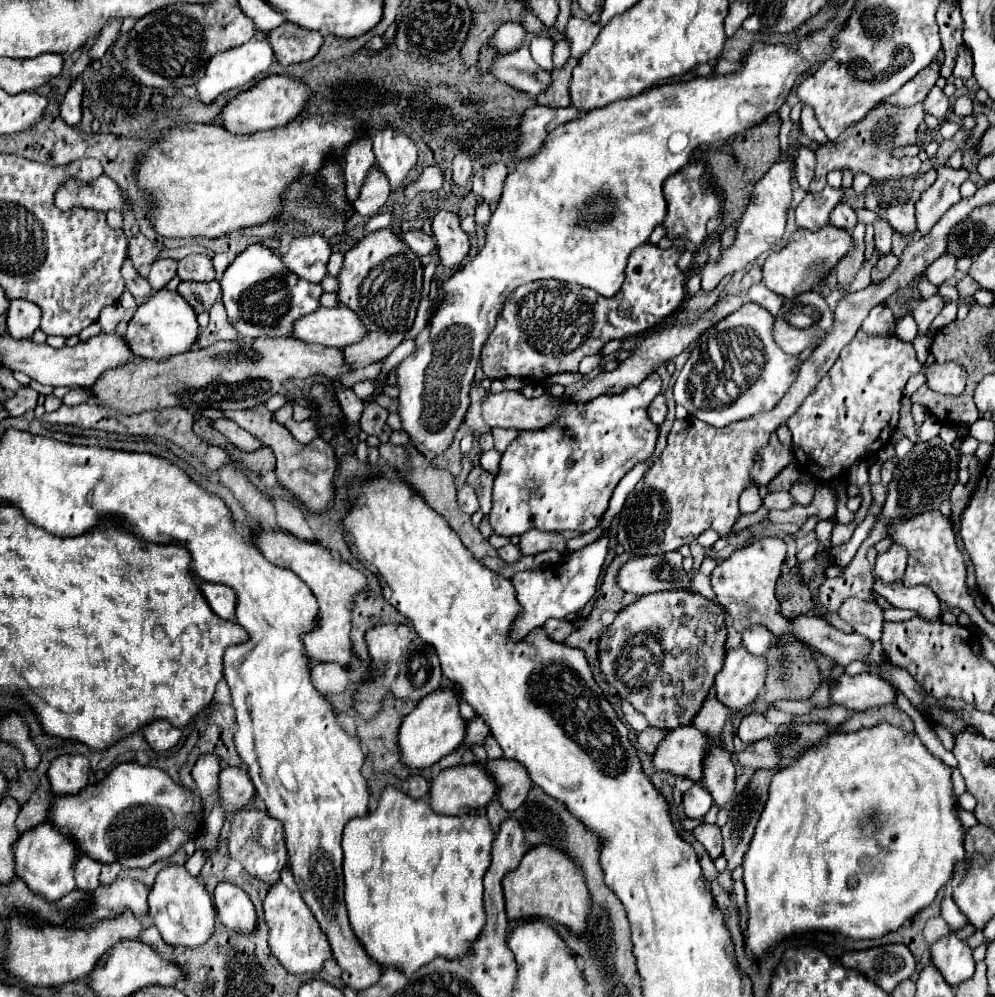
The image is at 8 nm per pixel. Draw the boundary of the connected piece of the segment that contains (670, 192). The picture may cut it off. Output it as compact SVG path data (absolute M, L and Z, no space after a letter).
M686 164L680 172L670 176L664 182L664 196L668 202L668 214L664 220L664 228L670 238L688 238L692 244L700 246L706 240L706 224L714 218L718 218L720 212L720 200L714 196L712 188L708 186L704 178L704 164Z

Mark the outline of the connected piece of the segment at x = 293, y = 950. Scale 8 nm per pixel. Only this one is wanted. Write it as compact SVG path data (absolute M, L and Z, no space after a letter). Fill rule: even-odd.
M288 866L284 868L284 872L280 872L280 880L270 886L268 896L264 898L264 920L268 926L268 944L272 948L272 954L280 960L280 964L288 972L292 974L318 972L322 970L322 962L332 956L328 938L318 926L306 902L302 900Z

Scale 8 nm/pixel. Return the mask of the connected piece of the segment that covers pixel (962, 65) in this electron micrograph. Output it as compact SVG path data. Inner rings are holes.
M962 48L956 58L956 78L968 78L972 76L972 54L968 48Z

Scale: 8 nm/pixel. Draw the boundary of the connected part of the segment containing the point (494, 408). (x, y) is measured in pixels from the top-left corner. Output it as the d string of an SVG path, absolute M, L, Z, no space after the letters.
M498 392L488 394L482 400L482 418L490 428L516 428L516 430L536 430L550 424L558 408L552 396L540 396L528 400L522 392Z

